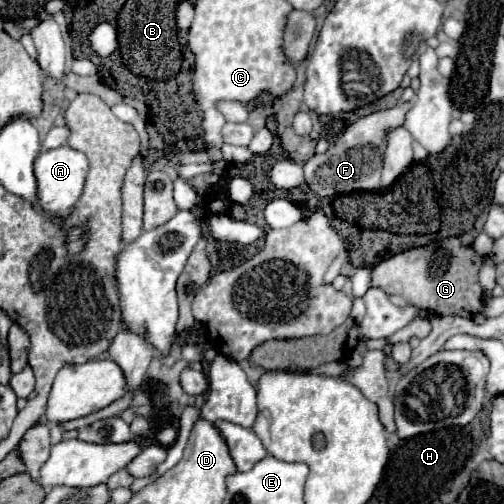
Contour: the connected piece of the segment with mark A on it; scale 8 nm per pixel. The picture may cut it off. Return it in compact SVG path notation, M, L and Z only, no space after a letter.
M69 146L41 152L33 164L35 178L37 178L37 206L45 212L67 214L83 192L87 168L89 168L89 162L85 160L85 154L77 152Z

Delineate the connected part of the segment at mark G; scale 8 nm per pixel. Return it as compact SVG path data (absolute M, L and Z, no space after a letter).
M453 236L381 260L371 272L371 284L381 288L385 294L403 296L411 306L421 310L473 318L481 312L481 286L477 280L481 264L483 256L479 256L471 246L463 246L461 240Z

